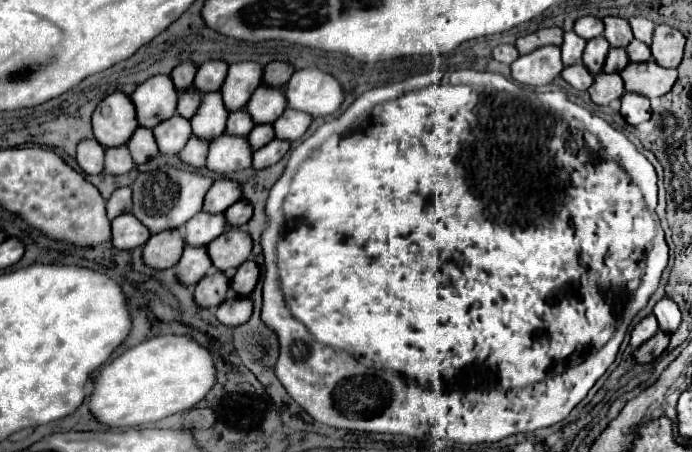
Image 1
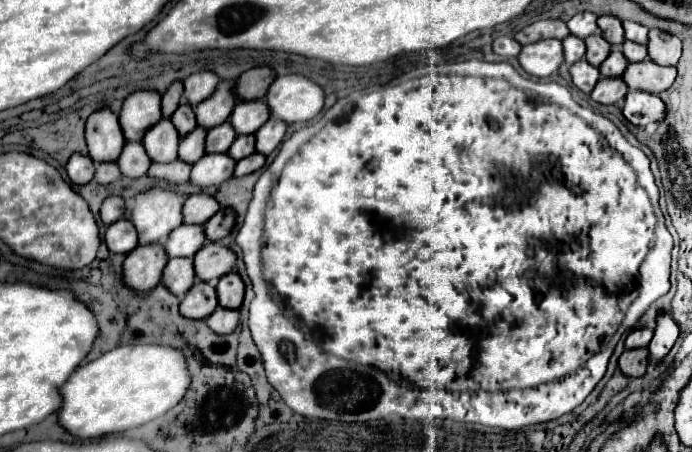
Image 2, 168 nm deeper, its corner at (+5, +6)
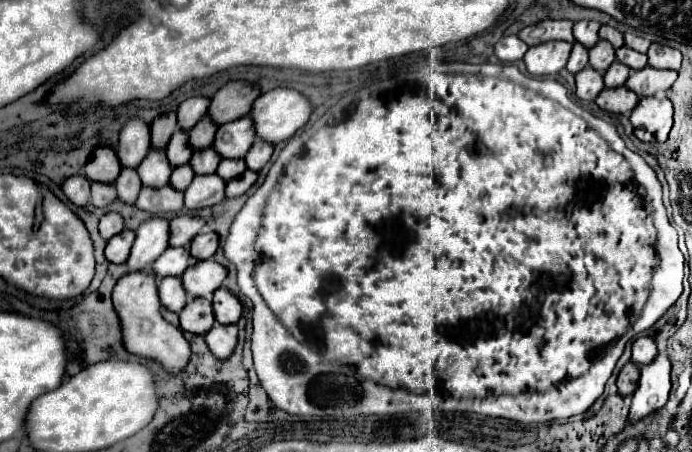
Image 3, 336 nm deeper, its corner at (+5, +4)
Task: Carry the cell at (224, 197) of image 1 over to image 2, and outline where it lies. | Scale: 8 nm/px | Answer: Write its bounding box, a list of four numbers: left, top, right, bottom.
[183,193,221,223]

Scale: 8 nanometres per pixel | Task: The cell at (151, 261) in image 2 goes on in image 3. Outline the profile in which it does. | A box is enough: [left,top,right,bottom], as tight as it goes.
[113,273,191,375]

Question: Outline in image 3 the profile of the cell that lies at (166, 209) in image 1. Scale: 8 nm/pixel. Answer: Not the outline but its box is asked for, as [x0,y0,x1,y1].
[127,217,169,271]

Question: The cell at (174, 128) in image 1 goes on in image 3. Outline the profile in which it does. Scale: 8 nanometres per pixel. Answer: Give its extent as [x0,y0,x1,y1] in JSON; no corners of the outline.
[137,149,173,189]

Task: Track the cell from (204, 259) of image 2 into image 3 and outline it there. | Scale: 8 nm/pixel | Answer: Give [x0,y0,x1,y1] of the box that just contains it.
[183,261,227,297]

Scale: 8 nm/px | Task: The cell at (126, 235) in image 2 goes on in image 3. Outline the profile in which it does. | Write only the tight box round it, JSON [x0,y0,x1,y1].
[105,231,135,263]

